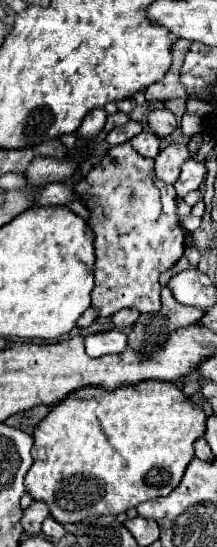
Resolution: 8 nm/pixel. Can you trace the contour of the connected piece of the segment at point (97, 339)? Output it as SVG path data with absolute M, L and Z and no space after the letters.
M113 328L107 332L87 334L85 336L85 348L91 358L99 358L105 354L119 354L127 348L127 334Z

